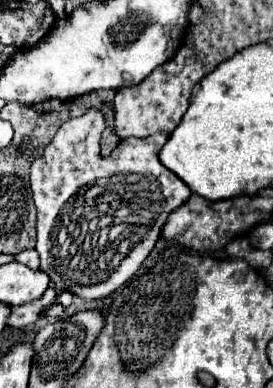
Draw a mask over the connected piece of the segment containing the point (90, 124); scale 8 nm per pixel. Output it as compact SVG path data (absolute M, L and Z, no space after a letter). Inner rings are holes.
M91 109L89 113L85 113L85 115L81 115L81 117L69 119L67 123L61 125L59 133L57 133L55 139L47 145L47 149L43 151L43 155L41 155L39 159L35 159L33 165L31 165L31 189L33 189L35 207L37 207L37 247L35 247L35 249L37 249L39 257L41 257L41 269L43 269L43 273L49 275L51 285L53 285L55 289L61 289L61 293L57 295L57 303L59 303L61 307L65 307L65 309L73 303L73 295L77 295L77 297L81 297L81 299L85 299L85 301L95 301L95 299L109 297L115 289L119 289L125 281L129 281L129 279L135 275L135 271L141 267L141 263L145 261L145 257L153 251L153 247L155 247L155 243L157 243L157 239L159 239L159 235L161 235L161 231L163 231L163 225L165 225L169 213L175 211L177 207L181 207L181 205L189 199L189 195L191 195L189 187L185 187L185 183L181 183L181 179L177 179L167 167L163 167L163 163L159 163L159 149L161 149L161 147L165 145L165 141L167 141L167 137L165 137L163 133L151 135L151 137L145 137L145 139L137 139L137 137L125 139L125 141L121 141L121 143L113 149L113 153L111 153L109 157L99 157L99 135L101 135L103 129L105 129L105 123L103 123L103 113L101 113L99 109ZM123 229L127 229L127 243L125 243L125 247L113 247L113 241L119 239L119 235L123 233Z

